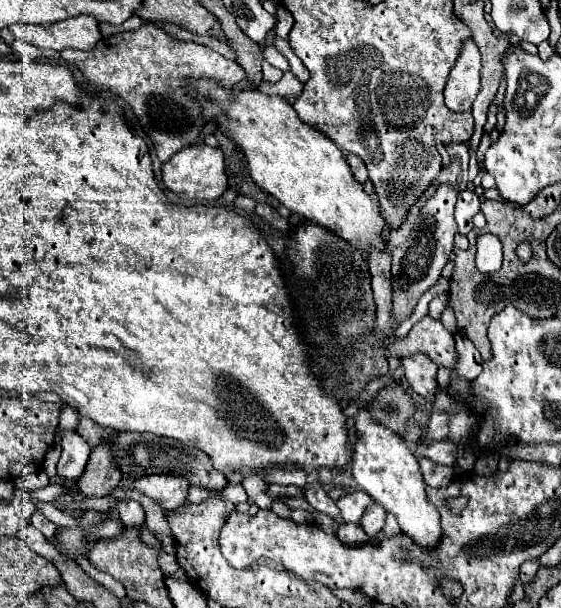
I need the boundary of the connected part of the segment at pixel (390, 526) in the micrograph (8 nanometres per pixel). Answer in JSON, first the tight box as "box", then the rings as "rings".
{"box":[375,513,401,542],"rings":[[[387,513],[387,519],[385,519],[385,526],[377,534],[375,541],[380,542],[383,538],[391,537],[400,532],[401,528],[399,526],[399,523],[397,523],[397,517],[395,517],[395,515],[389,515],[389,513]]]}

